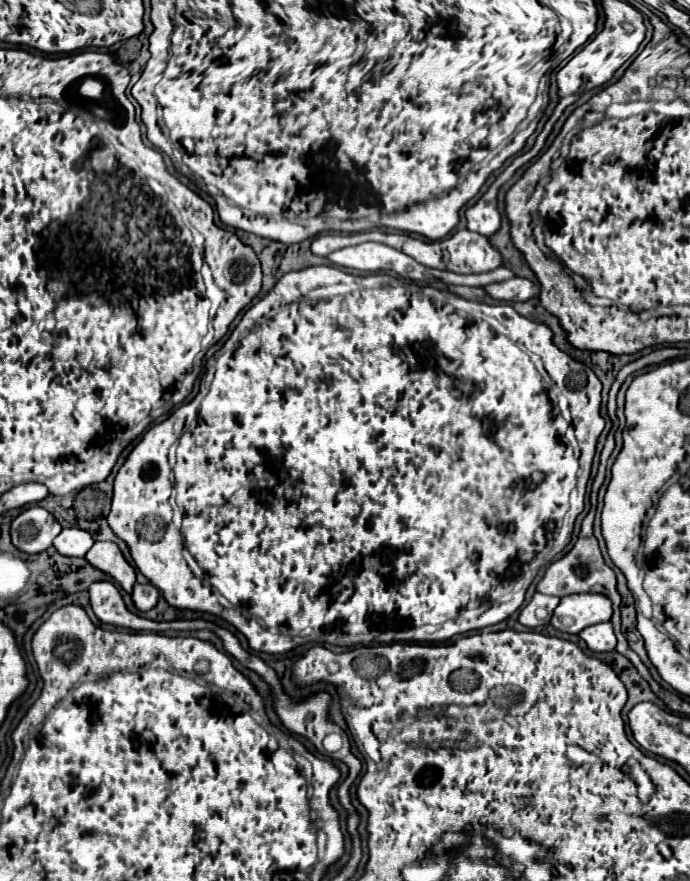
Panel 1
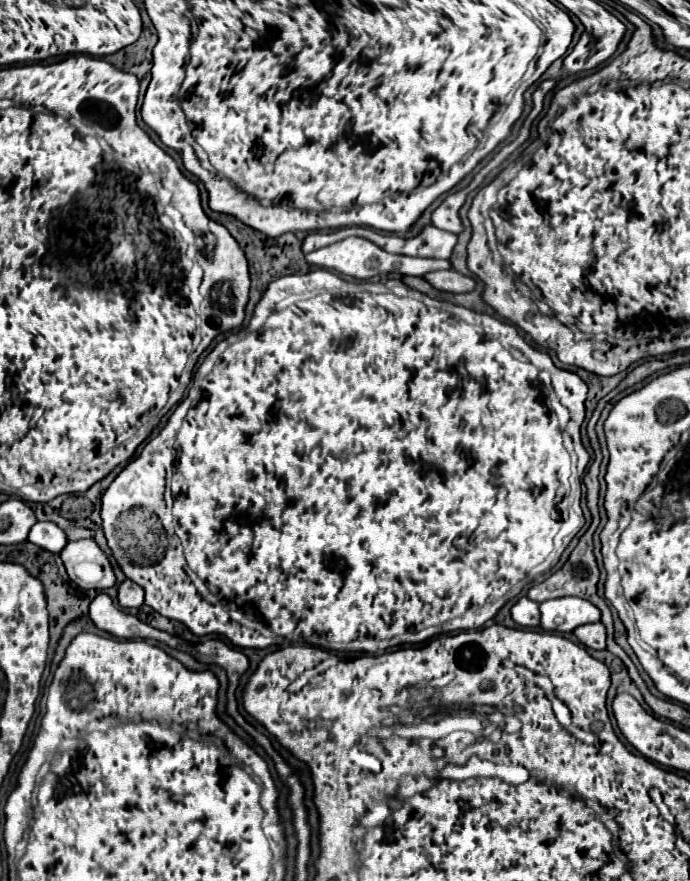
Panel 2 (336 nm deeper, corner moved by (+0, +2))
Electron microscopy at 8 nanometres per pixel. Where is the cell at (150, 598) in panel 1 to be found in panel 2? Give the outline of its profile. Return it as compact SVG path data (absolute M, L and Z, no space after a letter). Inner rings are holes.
M124 580L118 586L118 604L122 608L140 608L144 602L144 592L132 580Z

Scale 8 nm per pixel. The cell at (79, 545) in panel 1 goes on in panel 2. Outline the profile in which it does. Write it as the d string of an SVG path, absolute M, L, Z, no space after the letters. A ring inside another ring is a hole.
M36 522L34 528L30 528L30 536L28 536L28 542L48 550L48 552L54 552L58 554L64 546L66 546L66 536L64 532L52 524L52 522Z

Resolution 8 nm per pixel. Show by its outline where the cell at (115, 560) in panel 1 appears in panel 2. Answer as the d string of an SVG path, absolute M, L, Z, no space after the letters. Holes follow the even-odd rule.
M94 540L68 542L66 548L62 548L60 558L64 562L68 578L84 590L104 590L116 584L112 566Z

